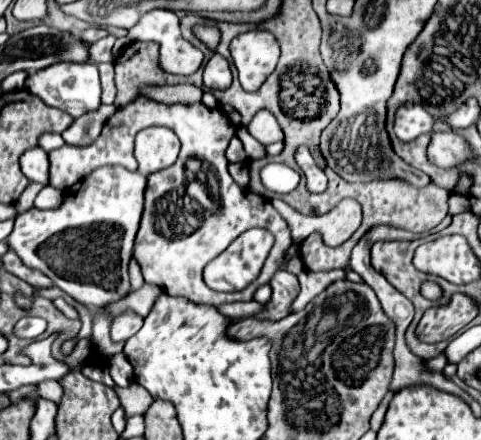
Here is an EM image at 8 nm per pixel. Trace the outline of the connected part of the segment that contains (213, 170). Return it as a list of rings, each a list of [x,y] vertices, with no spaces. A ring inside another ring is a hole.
[[[149,99],[141,101],[133,101],[125,107],[121,107],[111,119],[107,119],[103,126],[101,137],[91,143],[89,147],[71,147],[71,145],[63,145],[57,151],[49,153],[49,185],[65,191],[69,187],[73,187],[77,181],[81,181],[85,175],[89,175],[89,171],[95,171],[97,167],[103,165],[121,165],[129,171],[137,169],[137,161],[133,157],[133,141],[135,135],[151,125],[163,125],[169,127],[177,133],[179,141],[181,141],[181,153],[177,159],[175,167],[167,167],[163,171],[151,173],[147,175],[147,189],[145,189],[145,211],[143,211],[143,219],[141,219],[141,227],[135,239],[135,251],[133,255],[137,257],[137,261],[141,263],[143,269],[143,277],[145,283],[157,285],[161,287],[167,295],[181,295],[187,297],[195,303],[209,303],[209,305],[225,305],[225,303],[235,303],[235,301],[253,301],[253,293],[271,281],[271,277],[275,275],[275,271],[283,269],[287,259],[281,259],[281,255],[285,255],[285,251],[289,251],[289,247],[293,247],[293,237],[289,231],[289,225],[285,223],[285,219],[275,211],[275,207],[261,195],[247,191],[247,189],[239,189],[239,185],[231,179],[227,167],[229,161],[225,157],[225,151],[229,147],[231,137],[235,135],[235,125],[229,123],[227,115],[221,109],[207,109],[203,103],[195,103],[195,105],[163,105],[163,103],[151,103]],[[195,163],[195,171],[189,171],[187,165]],[[251,227],[263,227],[267,231],[271,231],[275,235],[274,245],[271,248],[261,273],[248,287],[242,291],[223,293],[211,290],[205,281],[203,281],[203,269],[209,261],[213,261],[217,255],[221,255],[241,233],[245,233]]]

